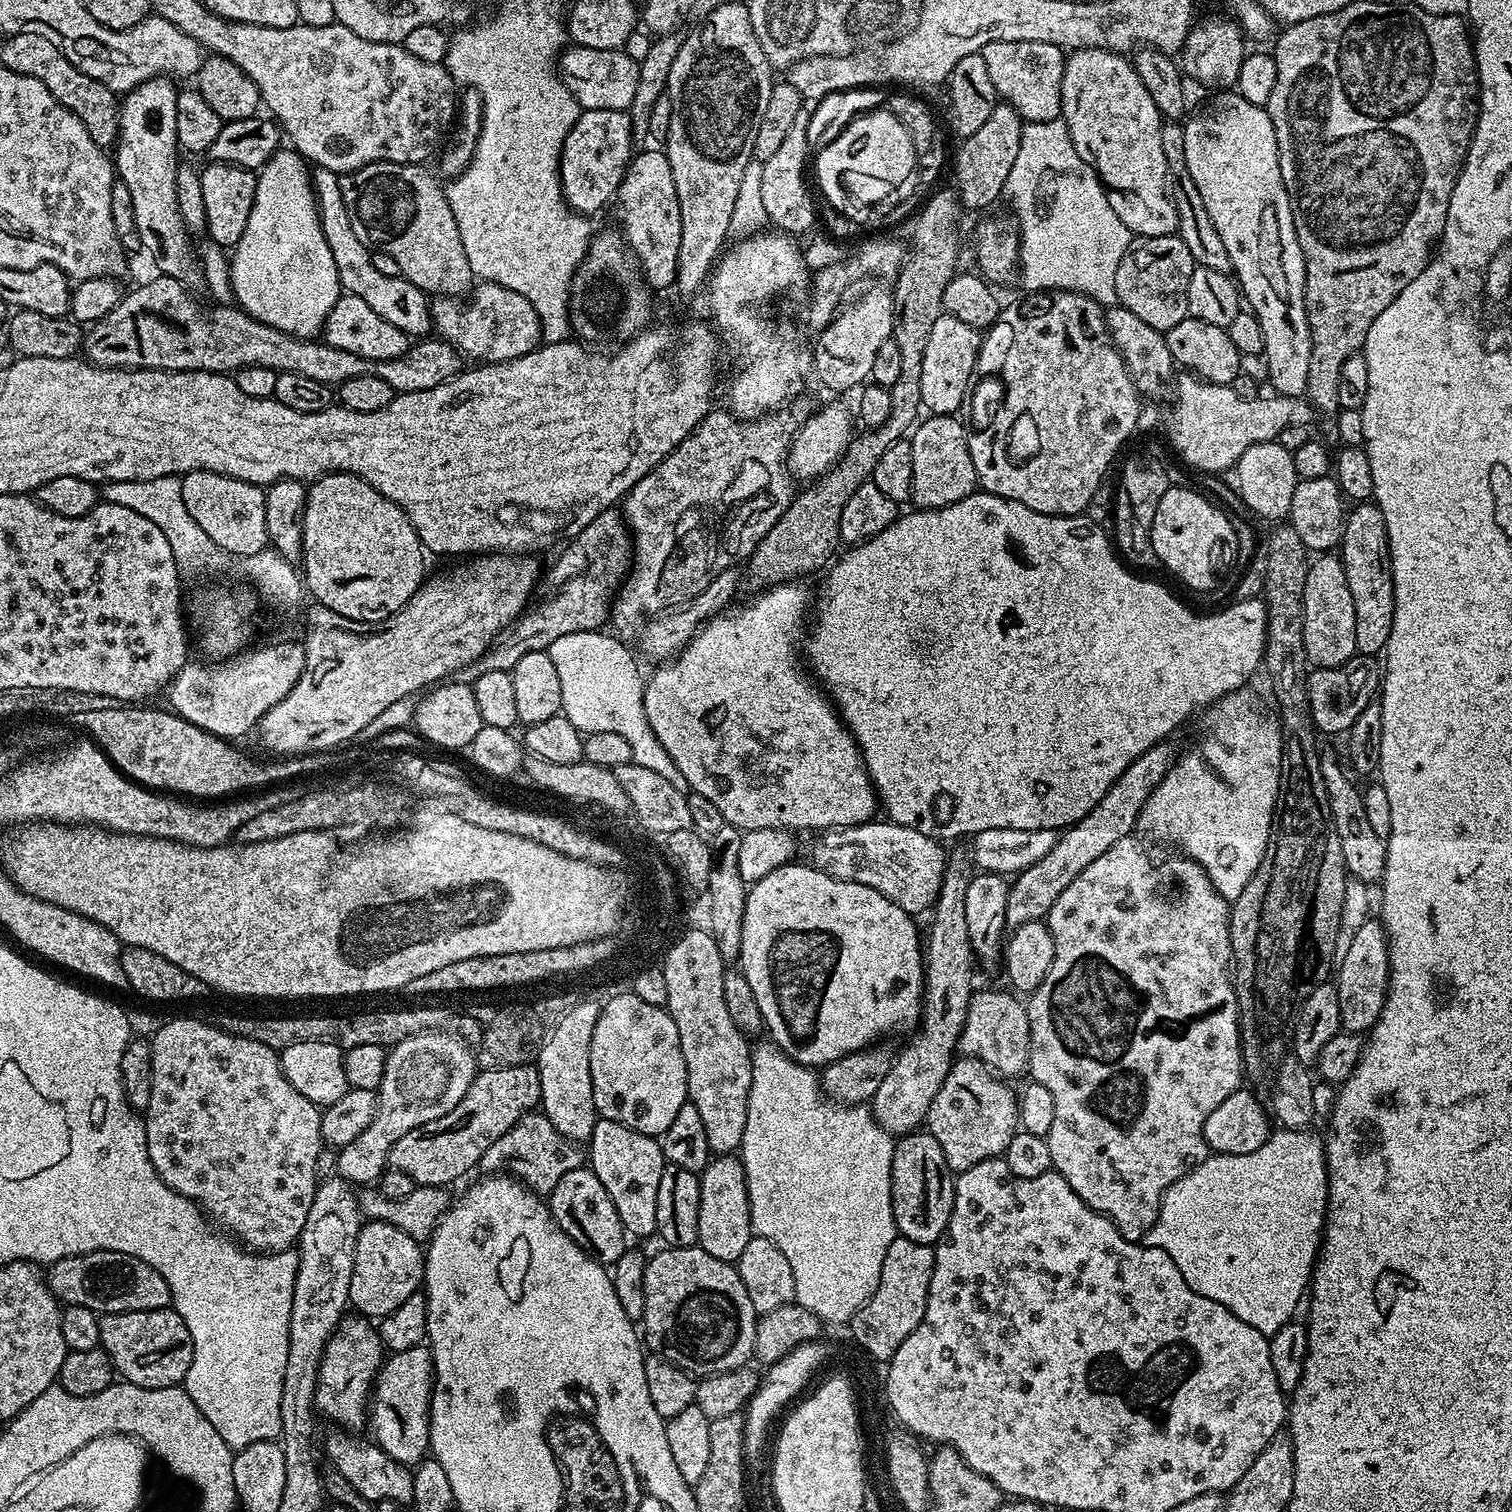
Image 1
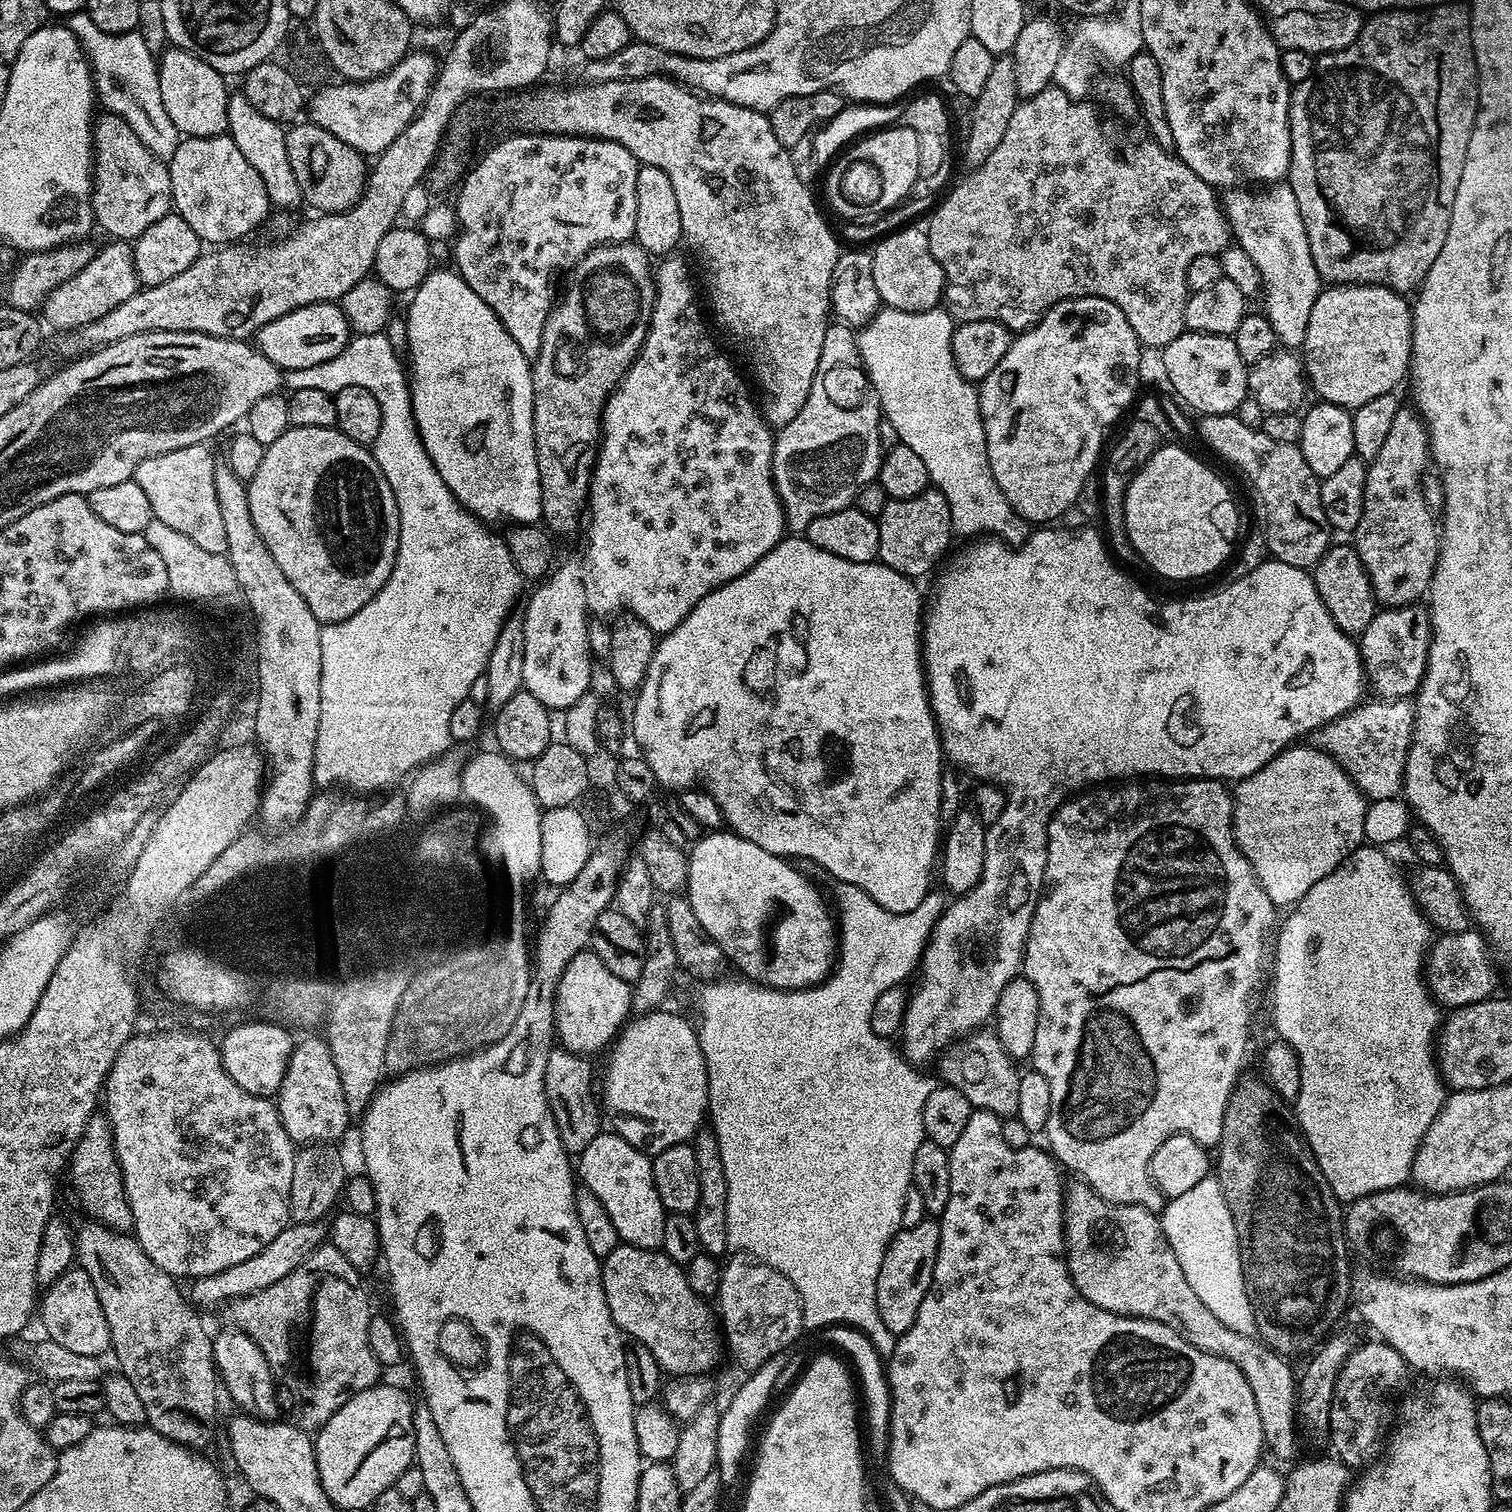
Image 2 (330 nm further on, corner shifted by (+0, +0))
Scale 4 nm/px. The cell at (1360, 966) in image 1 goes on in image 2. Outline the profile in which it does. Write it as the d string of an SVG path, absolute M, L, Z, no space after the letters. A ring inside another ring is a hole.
M1479 931L1440 934L1429 947L1424 978L1428 981L1429 992L1445 1009L1451 1010L1489 999L1496 988L1495 967L1493 949Z

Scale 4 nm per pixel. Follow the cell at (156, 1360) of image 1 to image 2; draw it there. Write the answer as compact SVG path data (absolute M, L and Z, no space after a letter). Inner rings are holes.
M79 1266L67 1268L57 1280L47 1285L38 1304L38 1320L44 1323L47 1339L74 1350L74 1354L103 1357L112 1346L110 1326L106 1326L106 1314L102 1314L102 1302L90 1282L90 1274Z

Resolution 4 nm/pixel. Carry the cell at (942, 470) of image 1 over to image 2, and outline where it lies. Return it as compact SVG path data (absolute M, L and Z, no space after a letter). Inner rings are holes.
M934 486L922 494L905 500L889 499L878 517L880 525L879 563L898 570L898 574L909 578L924 576L944 556L948 543L954 540L952 515L946 498Z

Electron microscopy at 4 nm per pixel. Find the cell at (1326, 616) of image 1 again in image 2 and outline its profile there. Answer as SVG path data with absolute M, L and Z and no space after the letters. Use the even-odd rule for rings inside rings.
M1333 543L1329 547L1328 553L1314 565L1311 573L1312 581L1316 583L1318 594L1328 610L1334 622L1347 636L1359 638L1370 626L1370 622L1375 618L1378 605L1376 596L1372 593L1372 583L1366 574L1366 570L1360 561L1355 547L1351 543Z

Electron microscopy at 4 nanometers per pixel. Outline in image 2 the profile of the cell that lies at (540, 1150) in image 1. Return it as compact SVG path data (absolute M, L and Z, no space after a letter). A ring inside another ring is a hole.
M563 1046L549 1047L546 1058L546 1078L544 1079L546 1098L550 1106L550 1114L558 1126L558 1134L564 1143L564 1150L569 1154L583 1152L584 1147L602 1131L601 1109L598 1107L597 1097L596 1100L592 1097L592 1064L588 1060L591 1059Z

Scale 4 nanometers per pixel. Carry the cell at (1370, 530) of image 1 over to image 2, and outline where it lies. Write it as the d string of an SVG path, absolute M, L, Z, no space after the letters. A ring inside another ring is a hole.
M1397 407L1394 422L1390 422L1390 435L1382 450L1378 450L1376 457L1368 464L1364 509L1354 533L1354 547L1372 583L1372 593L1376 596L1377 605L1384 608L1401 608L1417 603L1431 585L1436 560L1440 556L1438 520L1432 517L1424 488L1420 485L1420 475L1427 470L1428 464L1430 468L1428 427L1415 407Z

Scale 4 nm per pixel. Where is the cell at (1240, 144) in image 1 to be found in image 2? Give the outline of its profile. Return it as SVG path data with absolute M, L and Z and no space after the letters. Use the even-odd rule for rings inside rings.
M1277 182L1259 190L1237 186L1223 193L1222 207L1235 243L1246 250L1250 262L1258 266L1266 308L1264 315L1274 328L1277 341L1292 350L1301 347L1314 302L1322 290L1322 281L1312 261L1306 226L1294 190L1287 182Z

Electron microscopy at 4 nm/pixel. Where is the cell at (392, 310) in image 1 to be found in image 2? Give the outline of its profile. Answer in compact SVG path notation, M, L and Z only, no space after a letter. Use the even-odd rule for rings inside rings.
M240 90L233 91L228 97L227 135L231 136L234 146L242 150L246 162L258 170L258 178L262 178L266 186L268 202L273 209L301 207L298 178L294 178L294 170L290 170L290 158L286 154L285 129L278 122L266 118L266 114L258 114Z

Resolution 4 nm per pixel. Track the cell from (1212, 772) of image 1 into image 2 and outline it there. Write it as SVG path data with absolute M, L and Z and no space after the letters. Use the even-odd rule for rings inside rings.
M1289 746L1253 776L1239 781L1234 788L1232 831L1240 853L1250 862L1262 890L1277 906L1294 906L1314 886L1340 867L1365 843L1364 823L1369 801L1347 770L1333 756L1313 746Z

